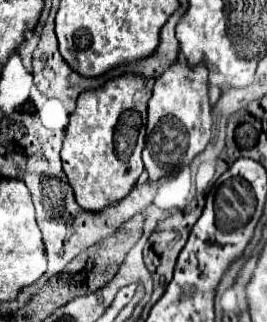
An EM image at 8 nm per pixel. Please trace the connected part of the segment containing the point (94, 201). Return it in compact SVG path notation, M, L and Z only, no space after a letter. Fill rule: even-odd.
M138 75L116 77L104 87L86 91L78 97L62 145L62 165L74 197L84 211L98 213L122 201L142 175L144 165L140 153L146 137L148 99L146 81Z

